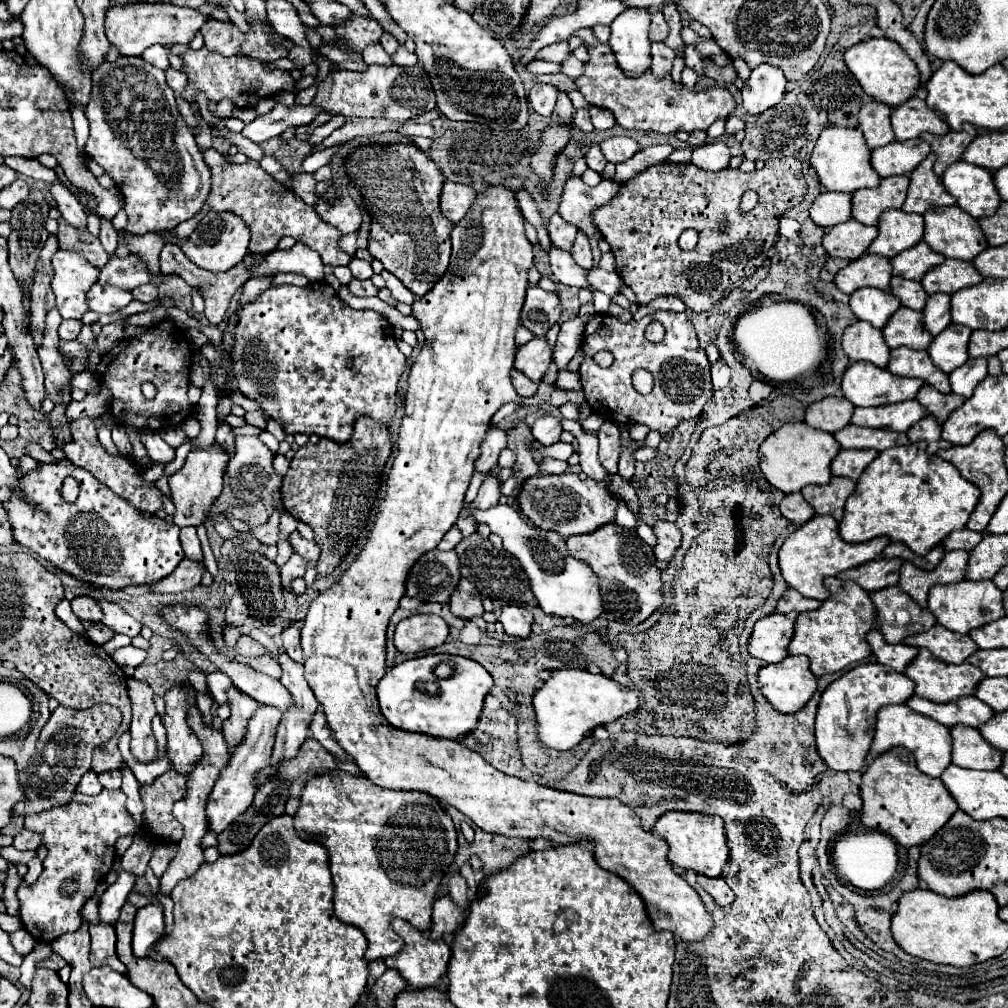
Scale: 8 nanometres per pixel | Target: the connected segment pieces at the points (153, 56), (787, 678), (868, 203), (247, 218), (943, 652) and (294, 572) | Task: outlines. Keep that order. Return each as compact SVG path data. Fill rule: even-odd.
M154 45L154 47L148 47L144 53L142 53L142 59L160 67L160 69L168 69L170 67L170 61L168 61L168 47L162 47L162 45Z
M788 655L780 663L760 667L758 687L776 711L782 711L784 715L800 711L816 691L810 659L804 655Z
M908 175L884 177L878 187L852 193L852 217L864 225L876 225L882 211L904 205L908 183Z
M214 147L204 149L204 163L208 163L212 171L212 189L208 193L208 199L204 201L204 207L200 215L206 215L208 211L232 211L244 219L244 223L252 231L250 239L250 253L254 255L264 255L276 249L278 241L282 237L294 237L296 241L308 245L310 249L318 251L322 257L322 263L326 267L340 267L348 265L348 255L342 253L336 245L340 231L334 229L332 225L324 223L314 207L308 207L294 191L286 189L282 183L278 183L272 175L268 175L258 161L248 161L248 163L230 163L224 155L220 155Z
M938 623L932 625L930 631L906 637L902 643L914 645L914 647L926 647L938 659L942 659L946 663L954 663L954 665L964 663L968 659L968 655L972 655L978 649L976 643L968 635L948 631L946 627L942 627Z
M292 555L282 567L280 567L280 575L282 575L282 583L284 587L288 589L290 587L290 581L298 575L304 575L306 573L306 561L298 561L298 555Z

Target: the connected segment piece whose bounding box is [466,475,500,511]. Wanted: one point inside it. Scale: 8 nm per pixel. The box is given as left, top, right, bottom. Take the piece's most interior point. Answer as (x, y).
(488, 495)

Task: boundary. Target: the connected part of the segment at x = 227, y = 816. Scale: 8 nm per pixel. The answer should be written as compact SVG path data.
M260 707L260 711L256 711L248 723L248 731L244 741L236 747L236 751L232 753L232 759L228 763L228 767L220 773L220 779L216 781L210 797L208 797L208 805L206 805L206 815L210 821L210 829L216 833L222 833L238 815L242 815L248 805L252 805L254 793L256 793L256 777L258 773L270 765L270 757L272 757L272 739L276 733L276 727L280 723L280 711L274 707Z

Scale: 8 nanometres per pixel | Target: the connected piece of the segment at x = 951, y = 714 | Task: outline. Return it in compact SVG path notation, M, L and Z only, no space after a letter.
M912 695L906 701L906 705L912 711L926 715L946 727L954 727L958 723L968 725L968 727L980 727L982 723L986 723L994 715L994 711L974 695L964 697L964 699L956 699L956 703L932 703L928 699Z

